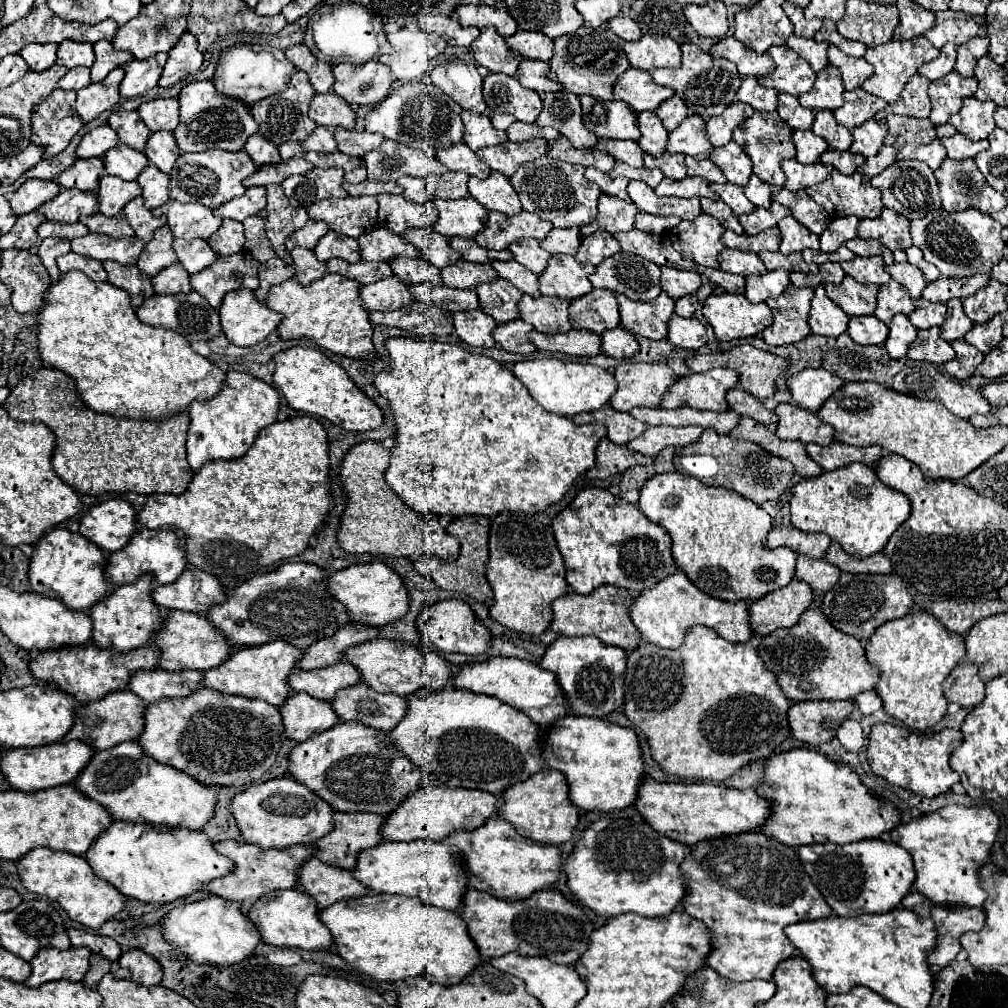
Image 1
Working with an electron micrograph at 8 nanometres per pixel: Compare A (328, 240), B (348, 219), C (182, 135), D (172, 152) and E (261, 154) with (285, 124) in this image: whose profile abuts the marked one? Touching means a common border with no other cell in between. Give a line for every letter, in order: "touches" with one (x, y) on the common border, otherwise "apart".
A: apart
B: apart
C: touches (254, 119)
D: apart
E: touches (267, 139)

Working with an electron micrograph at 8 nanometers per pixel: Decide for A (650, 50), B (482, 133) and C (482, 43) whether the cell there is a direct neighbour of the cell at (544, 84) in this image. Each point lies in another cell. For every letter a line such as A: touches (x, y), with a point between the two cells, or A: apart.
A: apart
B: apart
C: touches (518, 66)

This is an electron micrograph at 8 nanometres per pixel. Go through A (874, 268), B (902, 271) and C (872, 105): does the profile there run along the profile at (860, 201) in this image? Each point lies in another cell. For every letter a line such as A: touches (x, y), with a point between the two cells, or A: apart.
A: apart
B: apart
C: apart

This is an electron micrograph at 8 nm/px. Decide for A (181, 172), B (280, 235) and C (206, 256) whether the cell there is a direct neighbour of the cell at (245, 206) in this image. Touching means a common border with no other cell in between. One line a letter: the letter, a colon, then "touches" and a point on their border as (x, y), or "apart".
A: touches (231, 199)
B: touches (265, 196)
C: apart

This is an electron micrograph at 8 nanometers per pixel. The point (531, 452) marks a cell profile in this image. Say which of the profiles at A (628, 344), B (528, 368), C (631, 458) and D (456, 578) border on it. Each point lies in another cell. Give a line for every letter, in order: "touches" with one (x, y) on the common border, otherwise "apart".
A: apart
B: touches (534, 398)
C: touches (594, 455)
D: touches (473, 515)

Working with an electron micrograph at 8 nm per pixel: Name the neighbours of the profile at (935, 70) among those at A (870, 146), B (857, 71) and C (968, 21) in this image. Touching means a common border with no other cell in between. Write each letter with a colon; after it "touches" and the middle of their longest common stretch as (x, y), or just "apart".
A: apart
B: apart
C: touches (948, 42)

